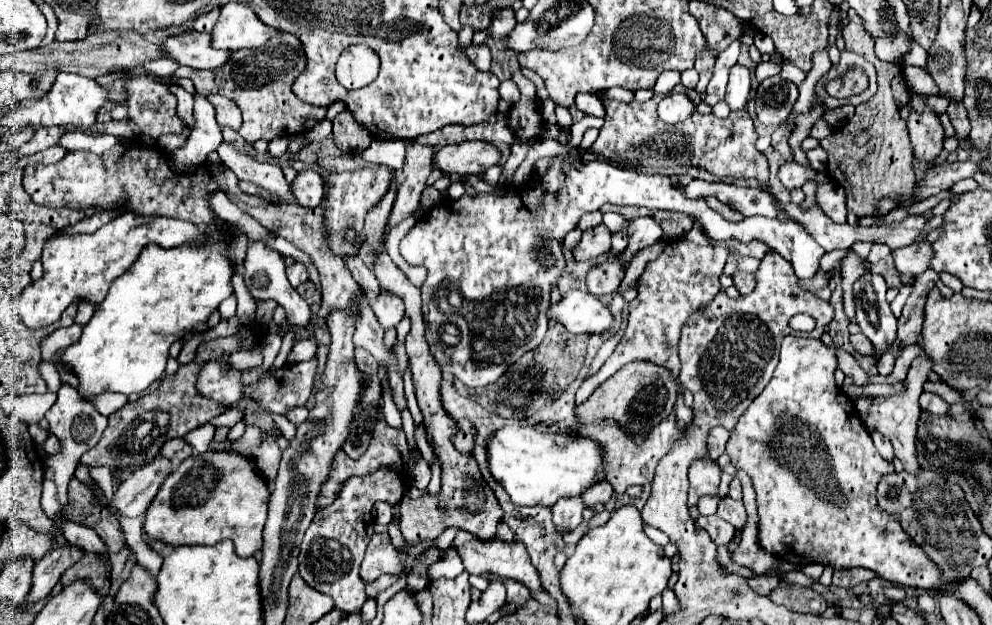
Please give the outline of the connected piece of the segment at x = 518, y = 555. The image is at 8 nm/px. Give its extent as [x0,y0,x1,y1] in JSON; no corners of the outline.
[453,530,543,592]

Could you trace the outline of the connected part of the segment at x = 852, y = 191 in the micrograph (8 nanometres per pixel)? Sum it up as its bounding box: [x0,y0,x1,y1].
[819,10,915,216]

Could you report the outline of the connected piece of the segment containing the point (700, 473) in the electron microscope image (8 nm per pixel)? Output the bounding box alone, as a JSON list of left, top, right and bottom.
[689,458,721,506]

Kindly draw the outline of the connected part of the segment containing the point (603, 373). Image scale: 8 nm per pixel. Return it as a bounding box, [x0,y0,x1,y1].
[575,224,773,426]

